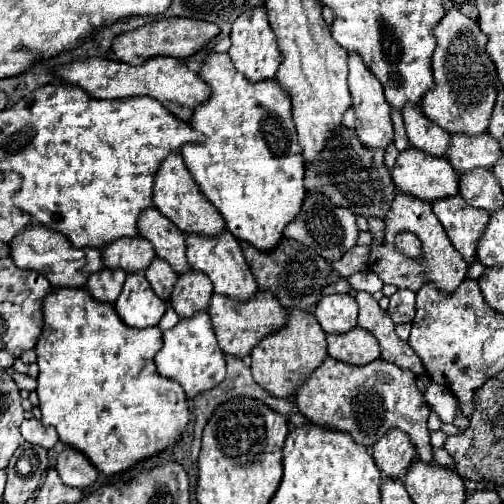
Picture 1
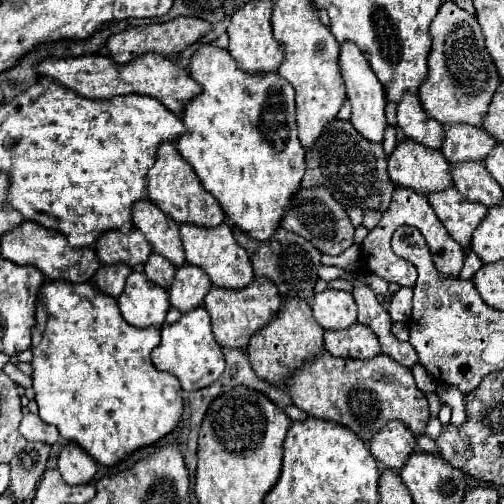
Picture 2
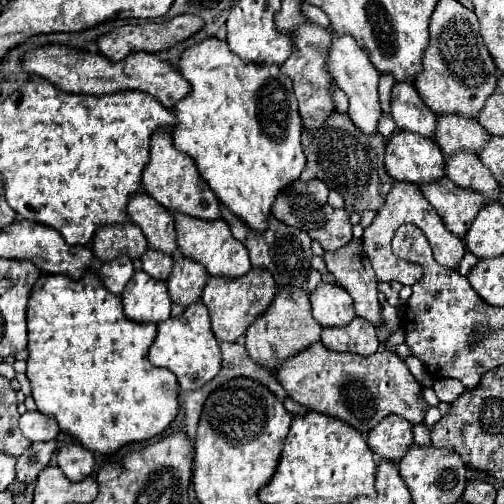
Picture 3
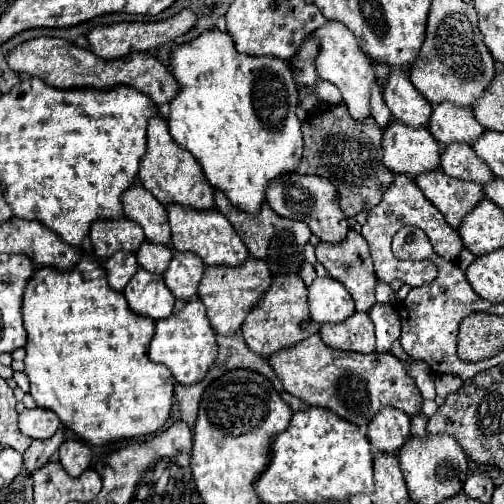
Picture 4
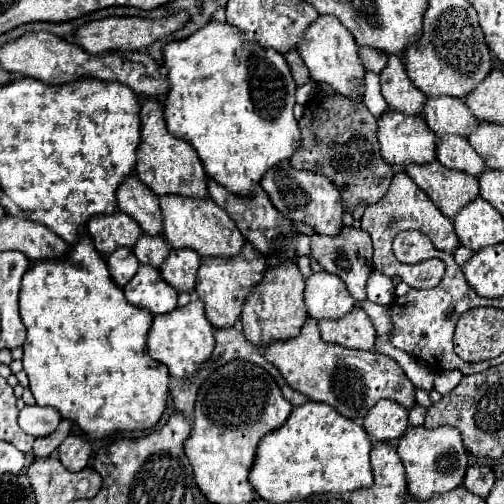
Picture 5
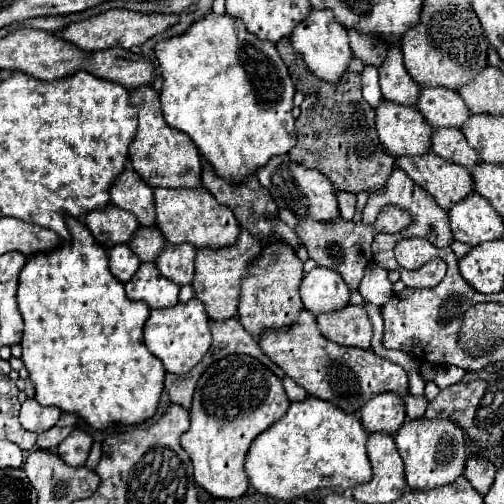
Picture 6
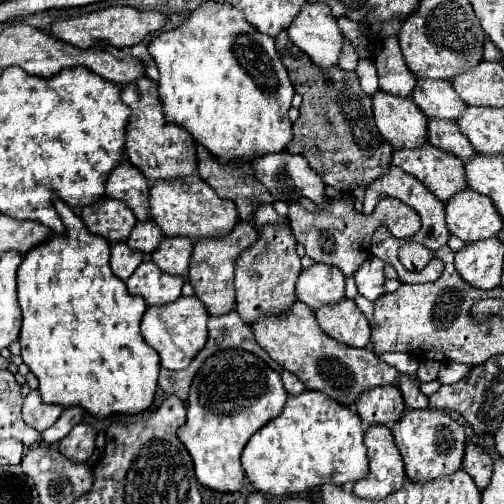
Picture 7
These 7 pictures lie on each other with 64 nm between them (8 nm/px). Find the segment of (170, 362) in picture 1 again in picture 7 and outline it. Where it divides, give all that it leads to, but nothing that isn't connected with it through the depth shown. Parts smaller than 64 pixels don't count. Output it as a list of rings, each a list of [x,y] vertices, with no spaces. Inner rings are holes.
[[[180,296],[172,304],[148,306],[142,316],[142,336],[158,352],[160,364],[168,370],[180,370],[190,364],[198,350],[206,344],[208,312],[196,296]]]

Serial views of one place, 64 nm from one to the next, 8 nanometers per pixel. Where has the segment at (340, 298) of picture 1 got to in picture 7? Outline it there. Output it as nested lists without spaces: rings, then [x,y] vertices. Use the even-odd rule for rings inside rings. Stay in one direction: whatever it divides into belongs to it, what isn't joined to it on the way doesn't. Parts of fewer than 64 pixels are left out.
[[[314,262],[296,280],[296,298],[310,308],[338,302],[344,298],[344,274],[336,266]]]

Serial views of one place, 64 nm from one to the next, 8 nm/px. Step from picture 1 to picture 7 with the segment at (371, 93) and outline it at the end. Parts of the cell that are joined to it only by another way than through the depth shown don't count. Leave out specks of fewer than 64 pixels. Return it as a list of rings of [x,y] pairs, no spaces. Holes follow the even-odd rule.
[[[322,2],[302,4],[298,16],[288,26],[288,38],[320,68],[338,64],[342,32],[330,8]]]

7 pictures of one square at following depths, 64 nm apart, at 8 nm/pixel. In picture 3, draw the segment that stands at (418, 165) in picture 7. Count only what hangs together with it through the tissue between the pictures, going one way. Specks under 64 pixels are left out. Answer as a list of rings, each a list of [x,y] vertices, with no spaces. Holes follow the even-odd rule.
[[[446,176],[428,184],[420,184],[426,200],[436,208],[442,222],[456,236],[464,236],[470,220],[486,204],[486,198],[470,188],[458,188]]]

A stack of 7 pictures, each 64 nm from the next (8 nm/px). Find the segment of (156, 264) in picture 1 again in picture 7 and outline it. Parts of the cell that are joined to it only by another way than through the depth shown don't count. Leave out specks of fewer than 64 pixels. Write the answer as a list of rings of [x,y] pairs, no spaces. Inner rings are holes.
[[[142,220],[142,222],[136,222],[136,226],[132,228],[126,242],[130,248],[136,248],[144,254],[150,254],[160,244],[160,238],[162,238],[162,232],[160,232],[158,224],[152,220]]]

